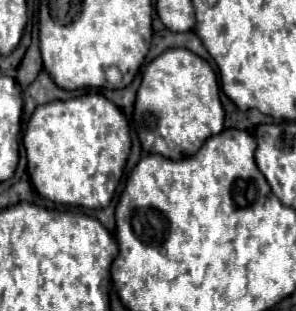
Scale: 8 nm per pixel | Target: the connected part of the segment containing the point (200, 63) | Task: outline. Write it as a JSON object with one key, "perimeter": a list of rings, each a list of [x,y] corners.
{"perimeter":[[[167,49],[145,67],[133,113],[133,127],[143,151],[167,159],[191,157],[207,137],[223,131],[223,123],[225,111],[219,99],[217,77],[205,59],[189,49]]]}

